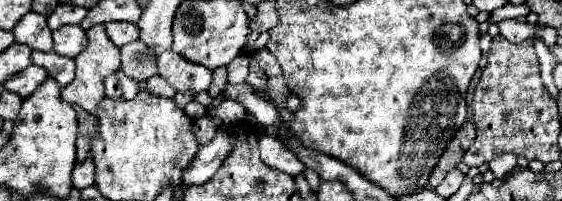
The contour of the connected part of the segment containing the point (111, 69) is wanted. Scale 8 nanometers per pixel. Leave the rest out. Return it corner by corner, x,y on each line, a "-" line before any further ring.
102,24
92,26
86,32
86,36
88,36
86,50
74,58
74,62
76,62
76,78
68,86
62,88
62,98
66,102
82,106
90,114
96,114
98,104
104,98
104,78
114,74
120,68
120,50
116,46
112,46
112,42
110,42
110,38
108,38

